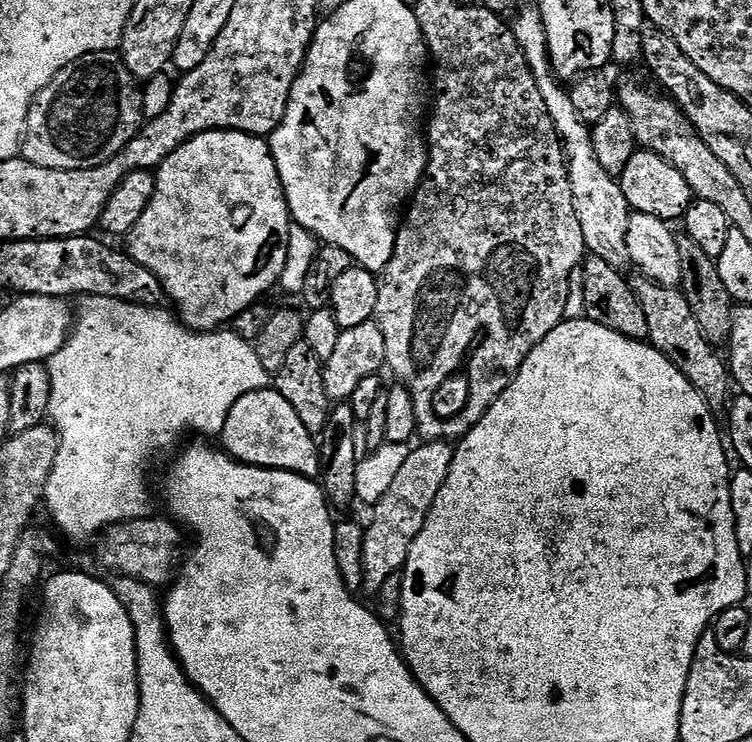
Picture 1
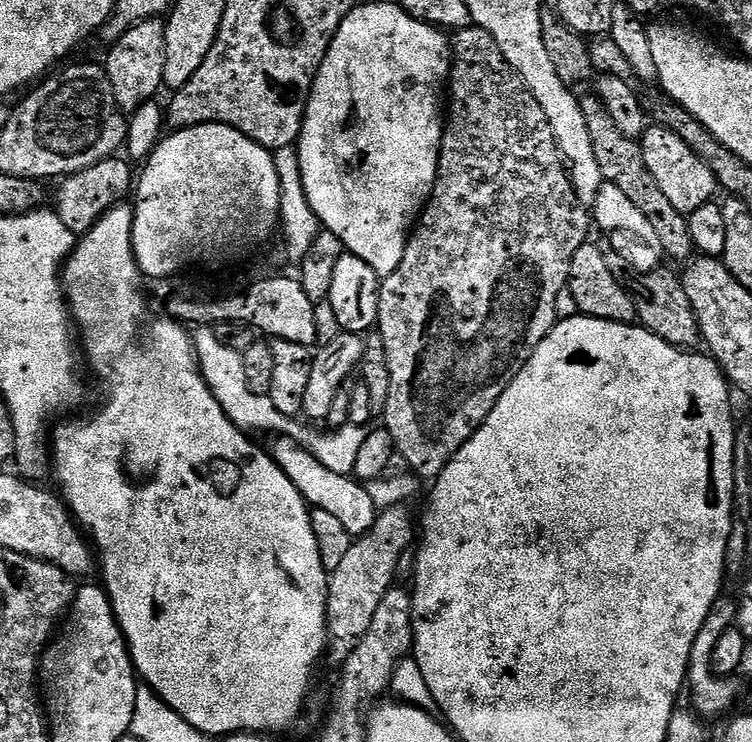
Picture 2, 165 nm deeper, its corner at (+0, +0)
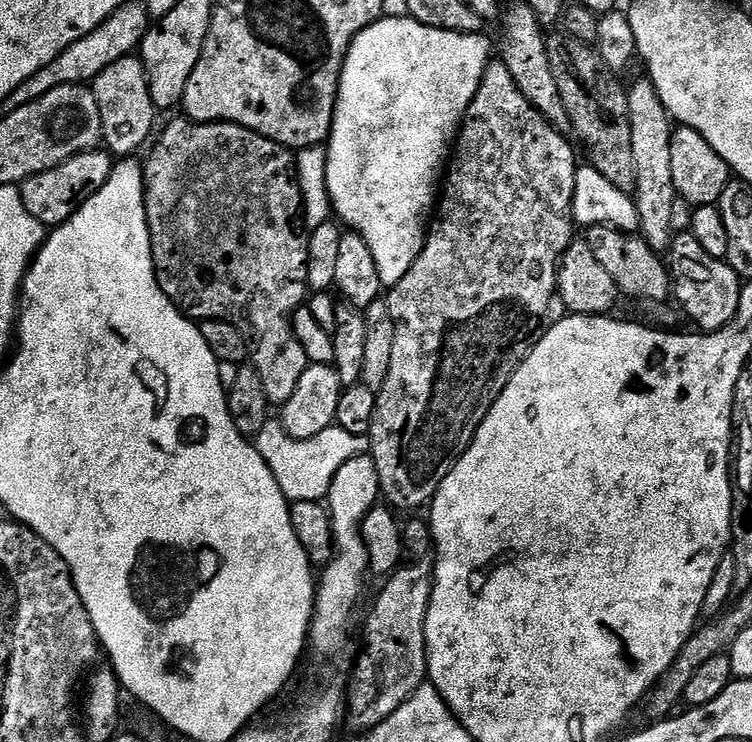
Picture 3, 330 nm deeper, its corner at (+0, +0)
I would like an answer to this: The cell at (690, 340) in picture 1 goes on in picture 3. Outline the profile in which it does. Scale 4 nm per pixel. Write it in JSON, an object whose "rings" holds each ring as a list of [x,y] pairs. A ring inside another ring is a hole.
{"rings":[[[596,226],[587,233],[586,239],[590,250],[594,250],[594,258],[602,262],[603,268],[614,278],[617,289],[636,300],[652,300],[664,302],[673,295],[674,285],[670,275],[670,268],[662,261],[661,253],[652,249],[647,242],[636,234],[620,231],[611,226]]]}

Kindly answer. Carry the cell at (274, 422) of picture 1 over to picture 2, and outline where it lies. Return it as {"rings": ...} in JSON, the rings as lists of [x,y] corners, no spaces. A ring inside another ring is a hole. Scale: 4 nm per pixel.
{"rings":[[[286,435],[275,437],[276,439],[270,455],[275,463],[287,474],[287,477],[294,482],[294,486],[304,496],[304,500],[312,508],[318,508],[329,511],[336,515],[345,526],[348,533],[354,538],[368,532],[370,526],[376,521],[378,509],[376,508],[366,487],[353,477],[334,474],[332,470],[326,469],[308,449],[302,447],[296,440]]]}

